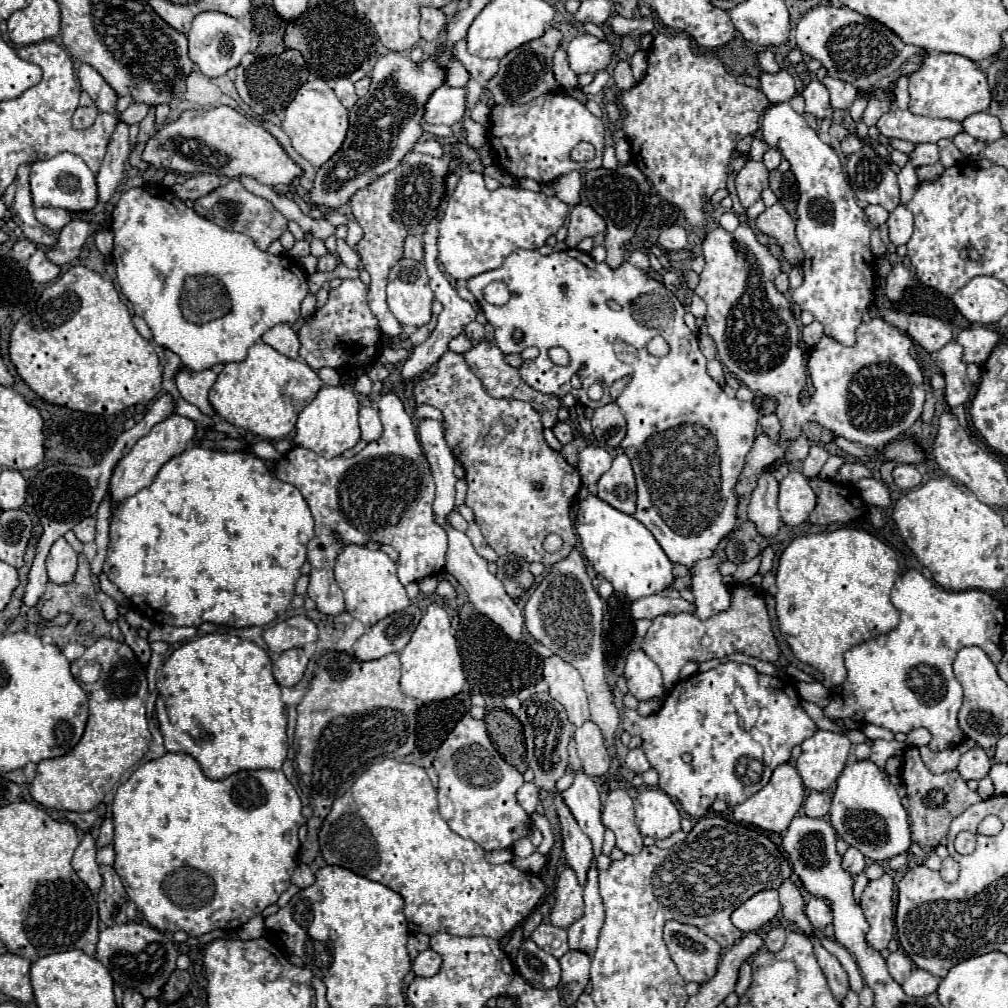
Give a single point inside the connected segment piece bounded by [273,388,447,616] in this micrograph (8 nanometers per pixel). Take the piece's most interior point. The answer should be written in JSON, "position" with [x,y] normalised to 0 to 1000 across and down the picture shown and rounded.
{"position":[381,489]}

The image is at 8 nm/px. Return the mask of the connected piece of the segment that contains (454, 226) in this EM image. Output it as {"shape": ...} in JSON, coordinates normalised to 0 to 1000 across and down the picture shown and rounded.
{"shape":[[[461,169],[436,220],[436,260],[447,276],[465,278],[495,266],[513,246],[541,244],[541,238],[561,222],[563,212],[564,204],[553,194],[541,194],[515,185],[483,188],[477,171]]]}

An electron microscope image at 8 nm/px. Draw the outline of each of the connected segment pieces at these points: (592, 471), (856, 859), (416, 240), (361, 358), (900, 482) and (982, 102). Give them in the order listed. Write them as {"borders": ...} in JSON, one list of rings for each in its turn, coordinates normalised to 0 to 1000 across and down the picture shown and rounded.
{"borders":[[[[582,442],[574,450],[574,460],[572,460],[572,466],[578,474],[578,480],[590,482],[592,476],[606,464],[606,458],[608,458],[608,454],[600,444]]],[[[840,841],[834,857],[836,857],[836,861],[838,861],[842,867],[848,869],[848,867],[856,865],[856,861],[858,861],[858,849],[856,849],[852,843],[848,843],[848,841]]],[[[404,234],[402,236],[402,256],[420,258],[420,238],[418,238],[418,234]]],[[[340,278],[334,288],[326,290],[326,300],[320,306],[314,306],[299,323],[297,337],[297,351],[309,365],[328,363],[346,367],[358,361],[368,361],[376,347],[376,321],[364,302],[364,284],[358,278]]],[[[892,460],[886,466],[886,478],[894,486],[904,486],[904,484],[908,484],[908,482],[914,480],[914,470],[910,468],[910,464],[906,460]]],[[[924,54],[916,62],[916,67],[902,75],[902,109],[906,113],[922,117],[941,117],[955,121],[959,115],[969,111],[979,111],[983,101],[983,91],[979,85],[979,75],[963,62],[951,54]]]]}

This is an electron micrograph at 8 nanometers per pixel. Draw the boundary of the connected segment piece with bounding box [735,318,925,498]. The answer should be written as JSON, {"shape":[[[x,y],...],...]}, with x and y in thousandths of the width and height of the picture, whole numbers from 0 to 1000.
{"shape":[[[874,315],[854,321],[850,325],[850,341],[844,345],[816,333],[801,359],[801,367],[809,385],[803,401],[798,403],[795,399],[795,405],[791,407],[793,415],[787,415],[785,411],[779,415],[779,409],[775,413],[775,403],[770,405],[769,411],[775,419],[773,440],[769,440],[761,431],[753,431],[749,435],[739,454],[739,464],[733,472],[733,478],[729,480],[729,490],[733,494],[743,492],[751,484],[751,476],[757,466],[763,466],[771,476],[781,472],[785,460],[779,458],[773,464],[765,462],[779,454],[777,438],[785,438],[794,433],[796,422],[800,419],[811,419],[826,431],[832,431],[858,444],[878,444],[884,437],[900,429],[914,413],[918,399],[916,371],[912,361],[902,351],[904,341],[906,339],[900,331]]]}

